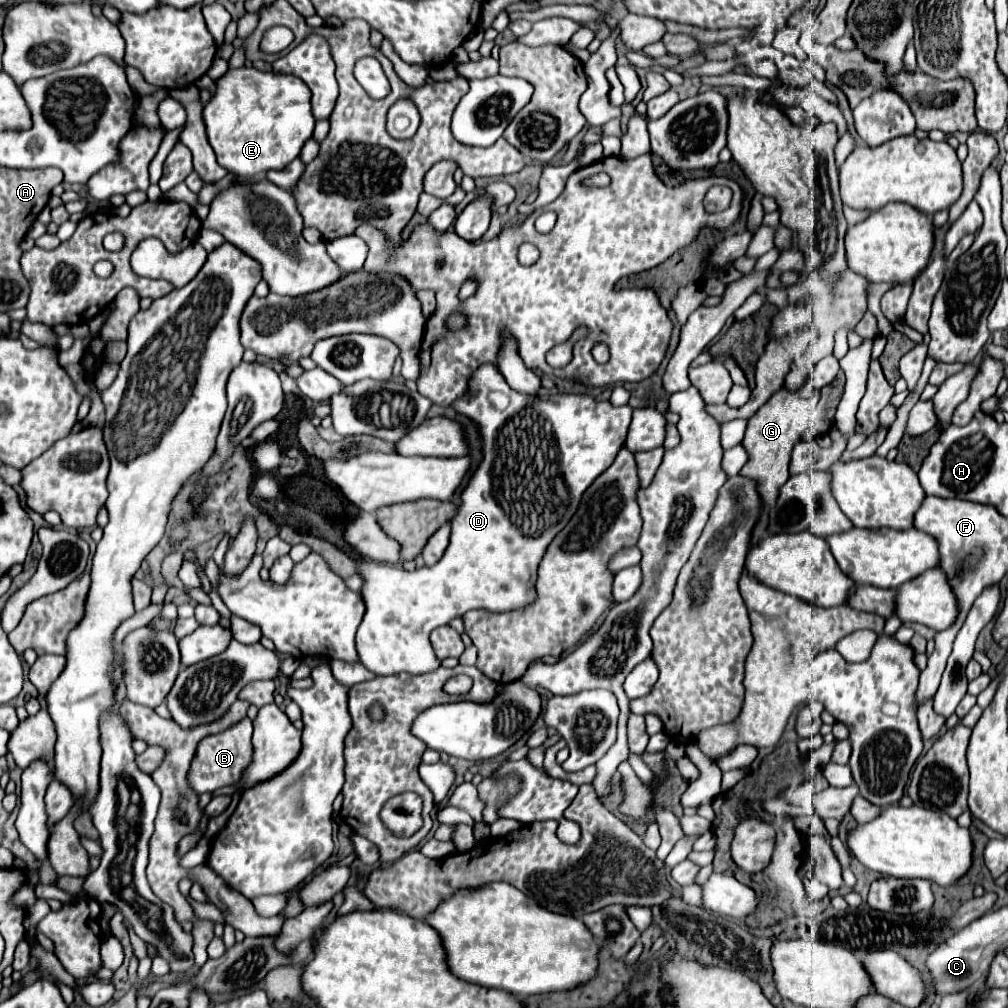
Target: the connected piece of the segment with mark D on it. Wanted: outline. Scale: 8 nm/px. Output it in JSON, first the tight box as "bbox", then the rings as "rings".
{"bbox":[357,364,631,676],"rings":[[[491,364],[475,370],[469,390],[471,394],[455,402],[453,408],[481,426],[485,458],[461,494],[457,516],[451,520],[451,546],[435,566],[423,566],[413,572],[371,560],[357,564],[359,574],[365,578],[361,594],[367,606],[357,630],[357,652],[361,664],[381,676],[399,672],[427,674],[437,670],[441,660],[431,648],[429,634],[437,626],[463,616],[467,610],[507,612],[535,602],[537,590],[531,574],[537,576],[547,546],[573,518],[583,492],[611,466],[619,448],[623,448],[631,422],[631,406],[613,406],[611,402],[597,402],[583,394],[557,394],[553,402],[545,396],[537,396],[535,400],[533,396],[519,394],[509,388],[501,372]]]}

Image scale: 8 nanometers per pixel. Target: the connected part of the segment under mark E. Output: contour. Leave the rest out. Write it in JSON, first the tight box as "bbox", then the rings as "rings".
{"bbox":[203,66,313,180],"rings":[[[253,66],[231,68],[215,80],[215,94],[203,108],[203,122],[217,162],[235,176],[247,180],[267,170],[283,170],[313,134],[311,90],[295,76],[261,72]]]}

